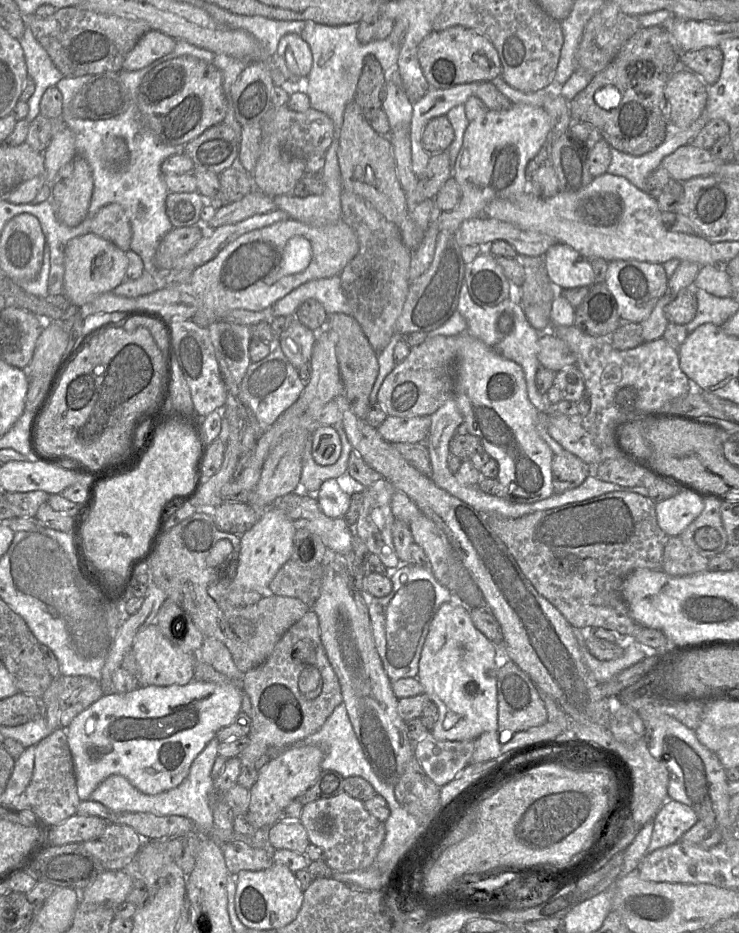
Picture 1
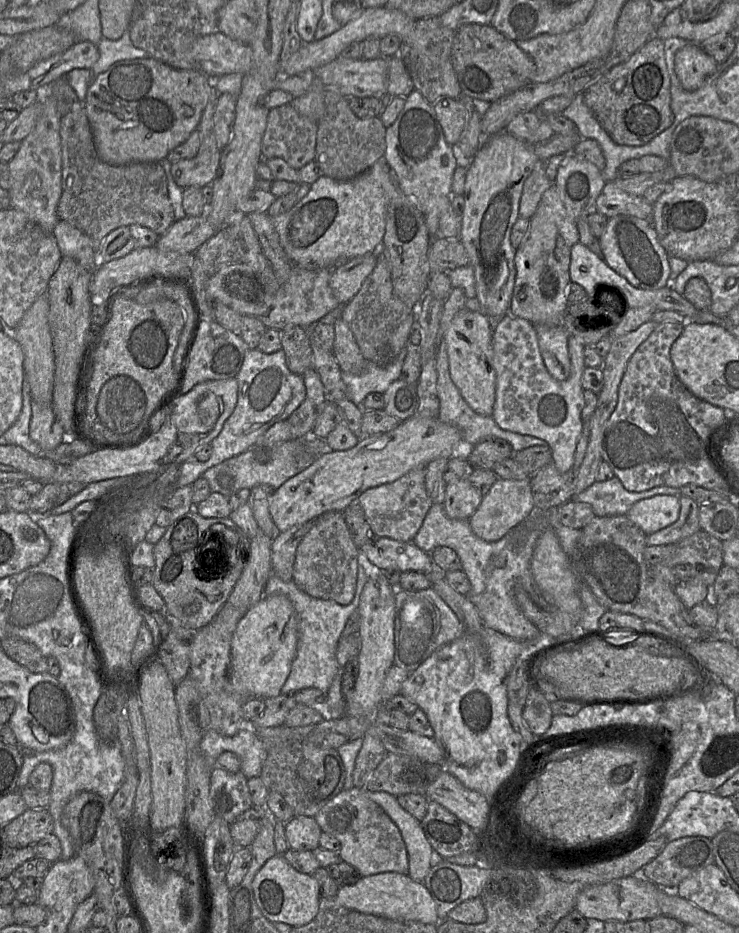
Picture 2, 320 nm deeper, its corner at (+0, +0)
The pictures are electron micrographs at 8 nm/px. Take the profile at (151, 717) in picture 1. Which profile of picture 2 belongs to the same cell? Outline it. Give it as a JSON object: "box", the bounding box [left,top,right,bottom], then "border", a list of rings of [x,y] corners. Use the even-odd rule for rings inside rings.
{"box":[228,594,298,699],"border":[[[283,594],[262,596],[240,619],[233,633],[228,680],[235,692],[267,699],[281,694],[296,656],[298,617]]]}

